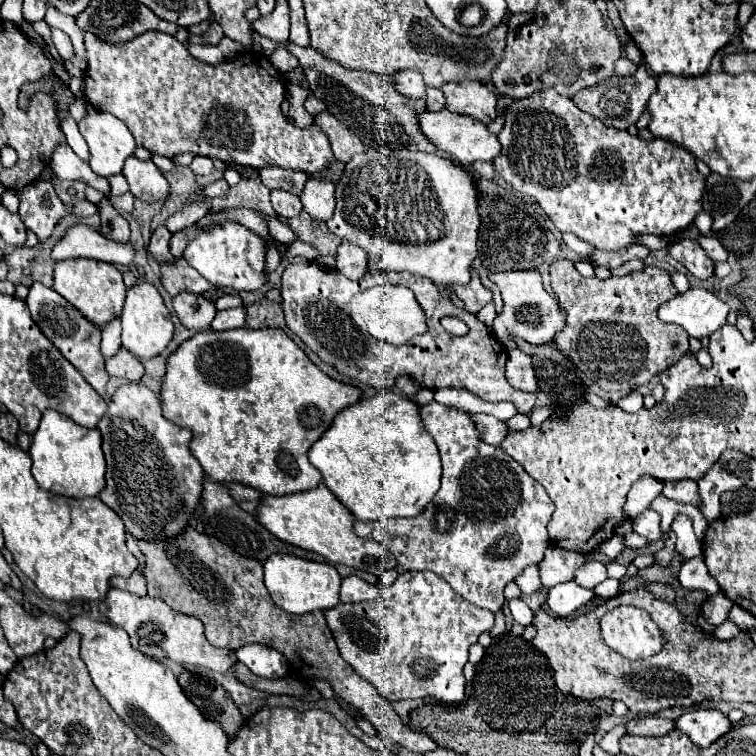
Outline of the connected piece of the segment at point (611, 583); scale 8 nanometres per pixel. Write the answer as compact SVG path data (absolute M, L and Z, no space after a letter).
M608 578L607 581L603 581L601 585L597 585L595 589L593 589L593 593L597 595L597 597L613 597L613 595L617 595L617 589L619 589L619 580Z

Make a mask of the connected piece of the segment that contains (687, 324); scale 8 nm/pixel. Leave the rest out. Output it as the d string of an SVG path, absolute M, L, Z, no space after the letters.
M689 289L659 307L659 319L681 325L691 337L703 339L723 327L729 305L707 289Z

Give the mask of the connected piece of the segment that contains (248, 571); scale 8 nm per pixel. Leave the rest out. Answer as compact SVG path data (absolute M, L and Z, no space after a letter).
M187 527L183 535L163 541L139 541L139 549L145 557L145 579L149 597L165 601L173 611L193 615L203 621L205 635L213 647L239 649L247 643L259 643L279 649L291 663L291 669L301 677L319 677L333 685L339 699L359 709L383 737L391 737L405 749L425 755L433 751L437 743L423 733L411 731L401 723L391 703L381 697L373 683L357 675L349 663L343 661L333 633L327 627L323 611L309 615L285 615L263 585L263 565L255 559L237 555L229 545L217 537L199 533Z

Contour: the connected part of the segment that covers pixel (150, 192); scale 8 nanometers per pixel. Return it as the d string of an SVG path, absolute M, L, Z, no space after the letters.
M129 157L123 167L123 175L129 183L129 191L147 203L163 203L169 197L169 183L153 161L141 161Z

